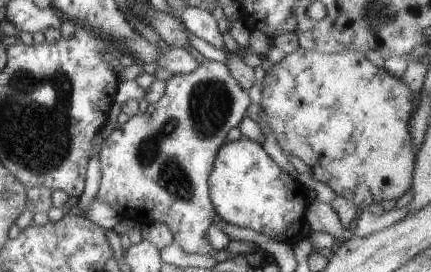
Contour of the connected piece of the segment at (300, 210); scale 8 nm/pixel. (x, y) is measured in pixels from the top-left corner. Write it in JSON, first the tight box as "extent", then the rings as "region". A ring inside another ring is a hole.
{"extent":[208,139,310,240],"region":[[[249,139],[226,142],[220,148],[208,185],[212,205],[221,220],[251,228],[270,240],[286,235],[294,224],[304,222],[310,204],[308,185],[282,172],[262,144]]]}

